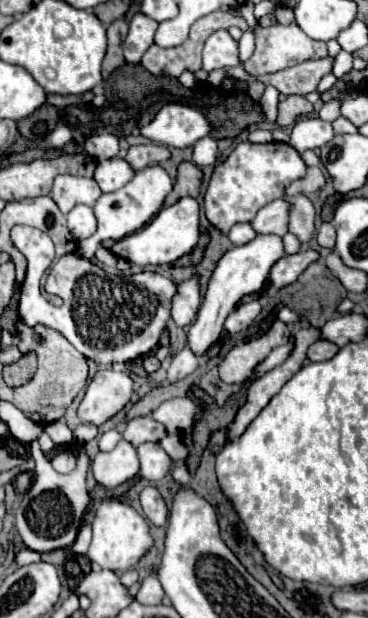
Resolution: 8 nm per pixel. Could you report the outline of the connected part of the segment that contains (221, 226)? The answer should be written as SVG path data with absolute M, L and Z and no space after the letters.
M270 142L270 144L238 144L230 156L214 168L214 174L204 196L204 212L212 226L222 234L228 234L230 228L238 222L252 222L256 212L266 206L270 200L284 196L284 190L290 182L306 174L306 164L290 144Z

